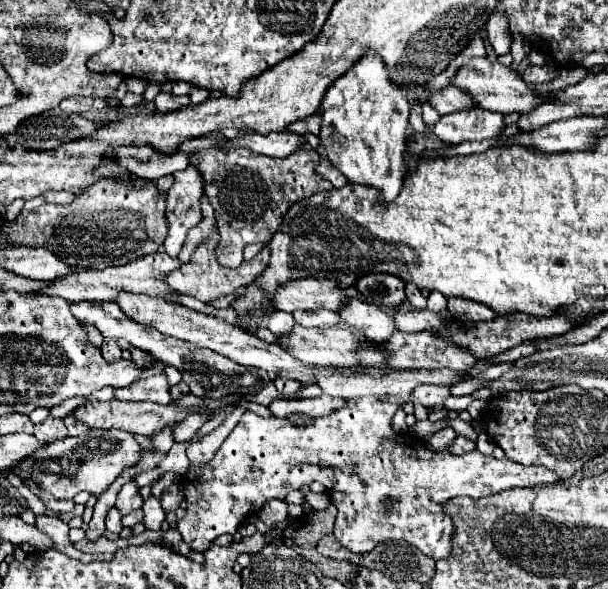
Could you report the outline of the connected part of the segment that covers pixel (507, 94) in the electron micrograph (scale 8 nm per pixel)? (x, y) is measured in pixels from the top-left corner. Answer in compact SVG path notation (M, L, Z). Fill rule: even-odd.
M479 57L479 63L459 67L451 77L451 85L469 95L475 101L475 105L497 113L513 113L513 111L527 113L527 109L533 109L535 105L539 105L539 101L543 101L543 97L539 97L529 85L525 85L515 71L499 63L493 63L487 57L485 59Z

